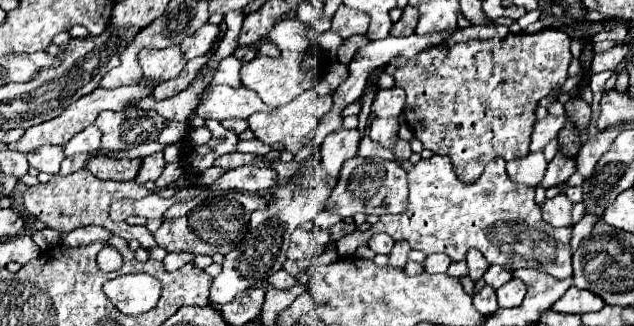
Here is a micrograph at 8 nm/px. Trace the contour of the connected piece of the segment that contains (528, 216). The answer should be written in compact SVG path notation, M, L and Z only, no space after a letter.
M434 155L428 161L420 161L412 165L410 161L402 163L402 167L408 173L408 209L402 215L380 215L378 223L374 223L368 231L356 231L350 237L344 237L336 243L340 257L352 257L356 249L364 243L368 243L368 237L376 233L386 233L394 241L404 239L410 243L412 249L420 249L426 255L432 253L446 253L452 261L464 261L468 249L478 249L490 265L500 265L508 271L512 269L538 269L554 279L566 279L572 277L572 251L570 251L570 227L552 227L542 219L542 209L534 201L534 189L526 185L514 185L506 175L506 161L494 159L486 165L484 173L474 183L462 183L458 181L450 157L446 155Z

